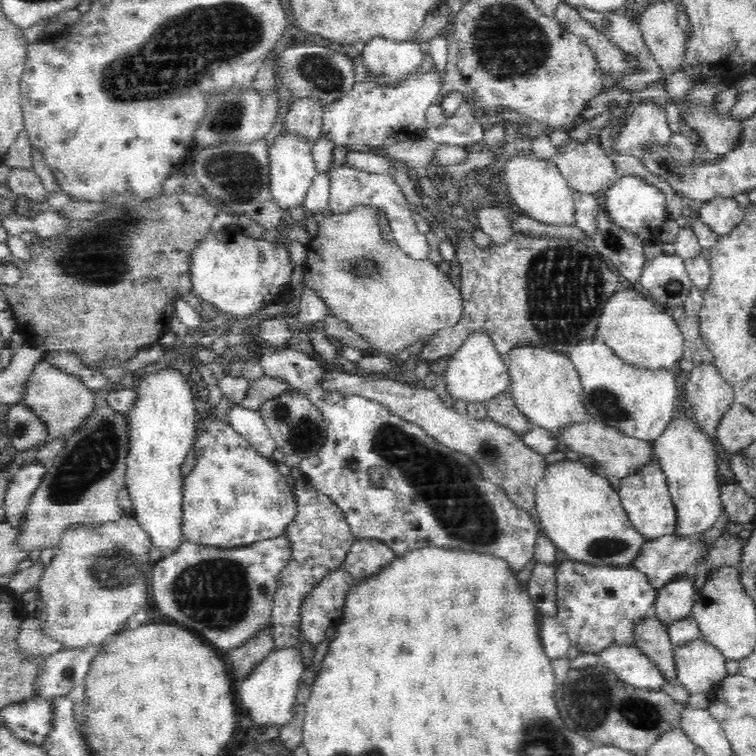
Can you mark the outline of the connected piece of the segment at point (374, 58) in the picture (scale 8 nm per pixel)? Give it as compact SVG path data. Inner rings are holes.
M374 34L364 42L361 56L365 66L382 78L379 82L400 80L400 77L415 74L428 64L428 58L414 39L394 40L381 34Z

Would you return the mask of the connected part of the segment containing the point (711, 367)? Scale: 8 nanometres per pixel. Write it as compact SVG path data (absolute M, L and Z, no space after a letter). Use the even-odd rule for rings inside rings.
M698 362L690 372L685 392L695 408L701 427L713 435L720 416L734 403L732 386L722 378L713 362Z

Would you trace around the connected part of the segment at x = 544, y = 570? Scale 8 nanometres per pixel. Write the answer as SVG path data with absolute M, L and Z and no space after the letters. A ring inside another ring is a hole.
M538 563L526 582L526 587L534 604L536 604L542 615L548 617L557 616L556 571L556 566Z

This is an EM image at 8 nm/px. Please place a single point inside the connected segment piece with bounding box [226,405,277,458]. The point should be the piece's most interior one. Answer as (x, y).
(249, 423)

